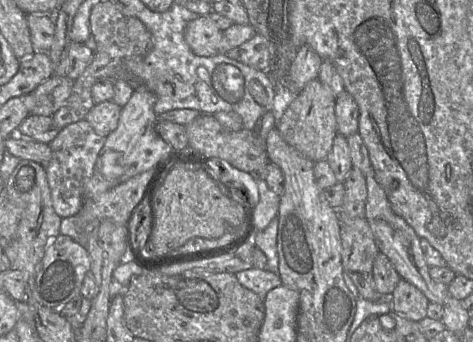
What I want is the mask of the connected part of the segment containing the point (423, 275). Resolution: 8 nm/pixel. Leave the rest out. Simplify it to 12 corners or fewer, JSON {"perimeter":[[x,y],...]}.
{"perimeter":[[373,169],[365,218],[401,279],[444,305],[448,285],[431,277],[420,237],[393,211]]}

